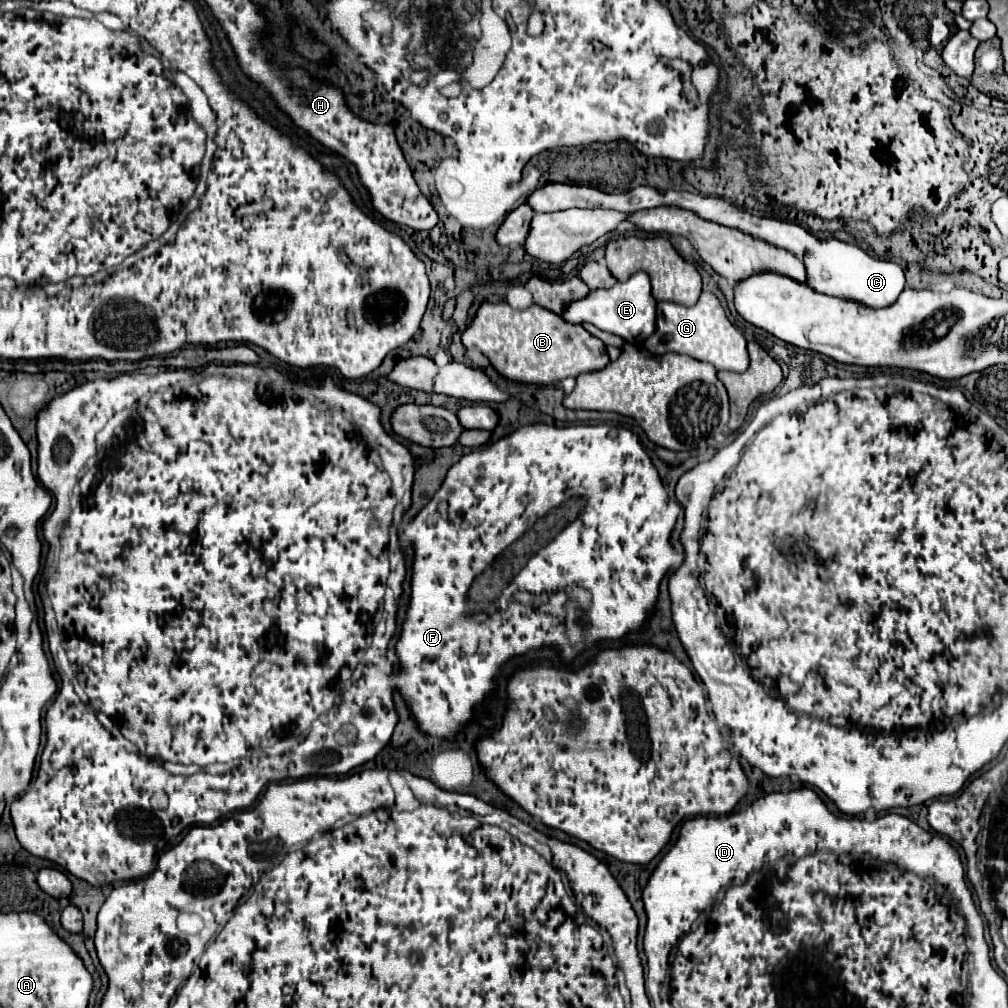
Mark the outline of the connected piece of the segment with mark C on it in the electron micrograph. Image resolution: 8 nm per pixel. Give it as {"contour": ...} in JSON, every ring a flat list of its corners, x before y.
{"contour":[[835,237,819,241,815,251,805,251,803,263,807,267,807,285,813,291,853,299,865,303,867,307,887,307,895,303,905,287,905,275,899,263,875,259,861,247,839,241]]}

